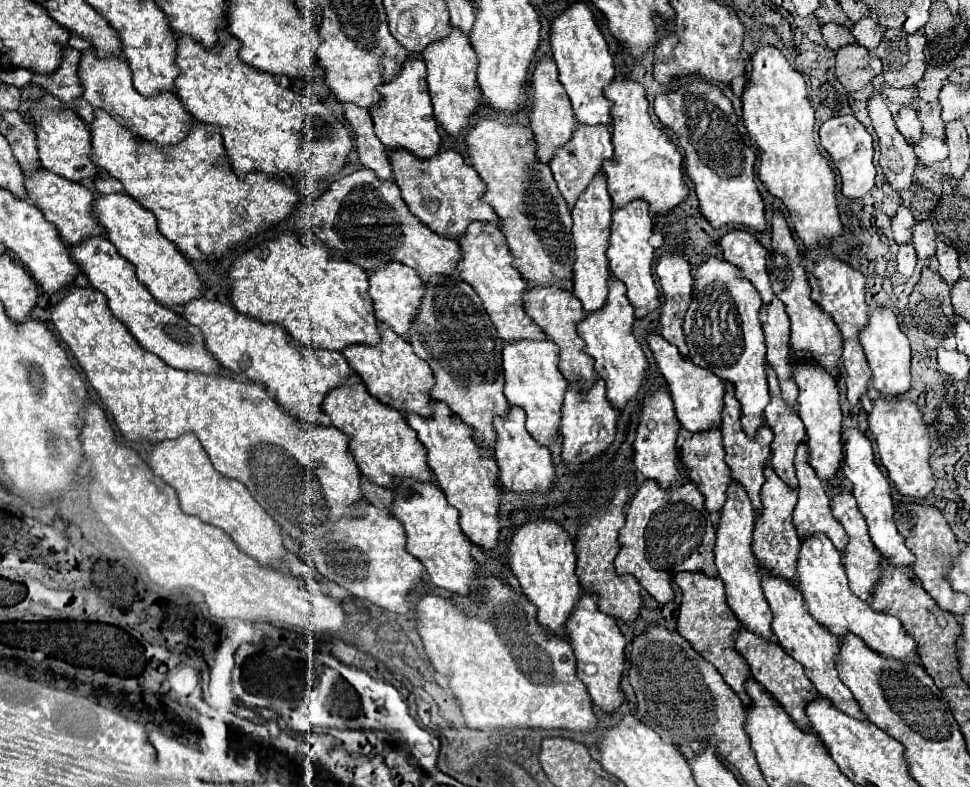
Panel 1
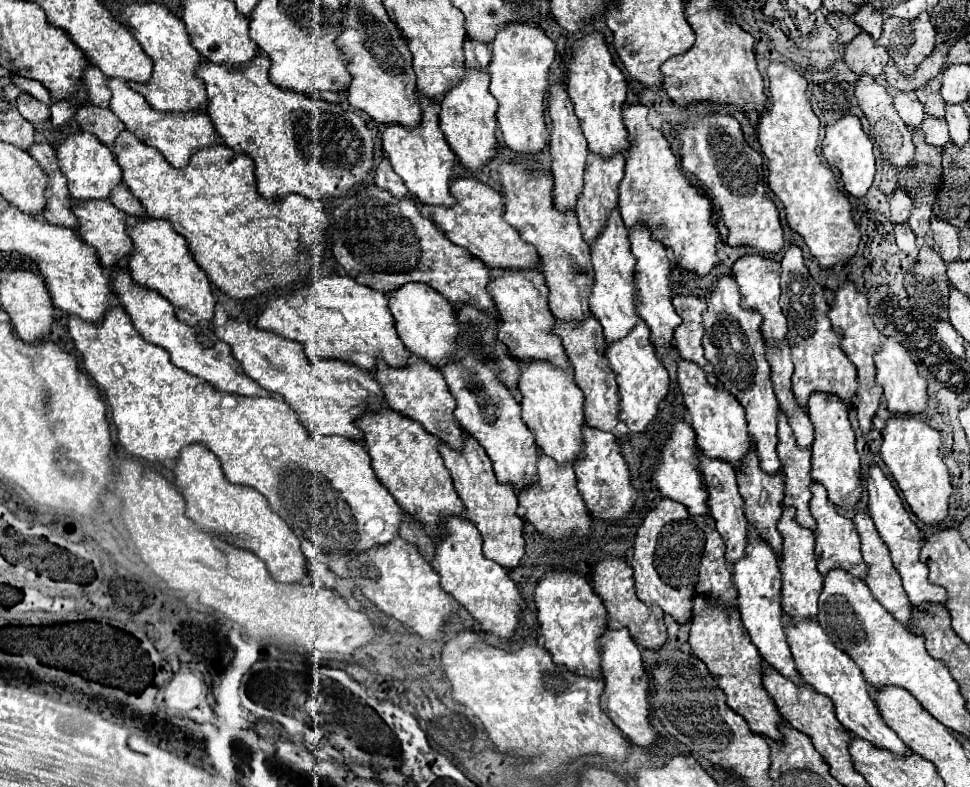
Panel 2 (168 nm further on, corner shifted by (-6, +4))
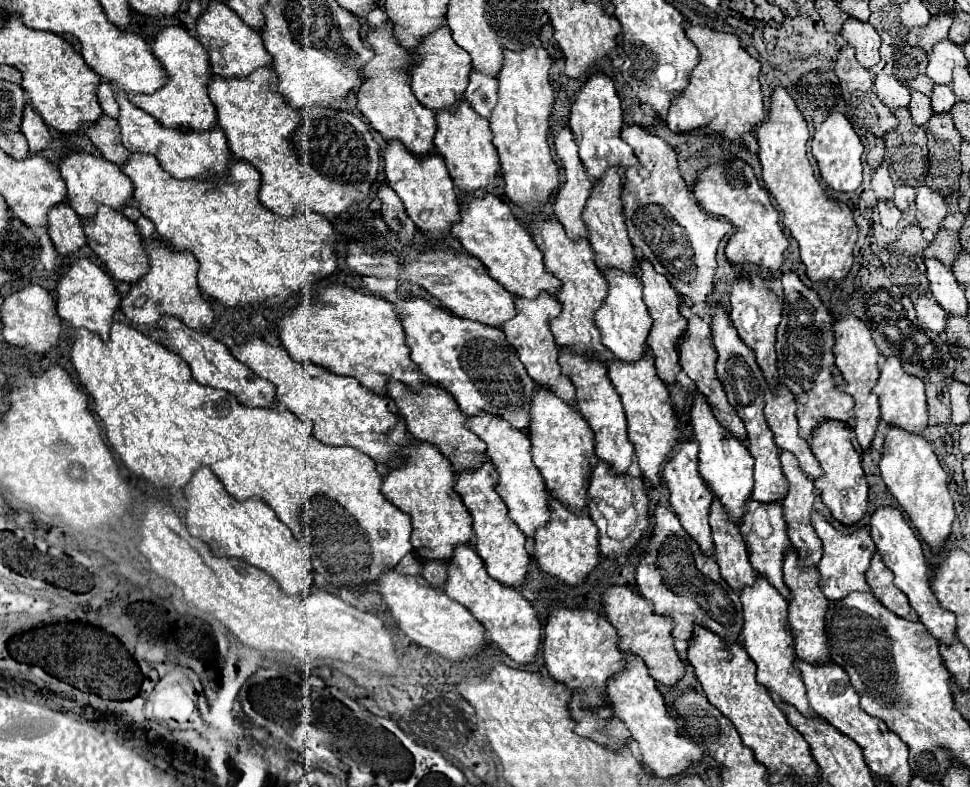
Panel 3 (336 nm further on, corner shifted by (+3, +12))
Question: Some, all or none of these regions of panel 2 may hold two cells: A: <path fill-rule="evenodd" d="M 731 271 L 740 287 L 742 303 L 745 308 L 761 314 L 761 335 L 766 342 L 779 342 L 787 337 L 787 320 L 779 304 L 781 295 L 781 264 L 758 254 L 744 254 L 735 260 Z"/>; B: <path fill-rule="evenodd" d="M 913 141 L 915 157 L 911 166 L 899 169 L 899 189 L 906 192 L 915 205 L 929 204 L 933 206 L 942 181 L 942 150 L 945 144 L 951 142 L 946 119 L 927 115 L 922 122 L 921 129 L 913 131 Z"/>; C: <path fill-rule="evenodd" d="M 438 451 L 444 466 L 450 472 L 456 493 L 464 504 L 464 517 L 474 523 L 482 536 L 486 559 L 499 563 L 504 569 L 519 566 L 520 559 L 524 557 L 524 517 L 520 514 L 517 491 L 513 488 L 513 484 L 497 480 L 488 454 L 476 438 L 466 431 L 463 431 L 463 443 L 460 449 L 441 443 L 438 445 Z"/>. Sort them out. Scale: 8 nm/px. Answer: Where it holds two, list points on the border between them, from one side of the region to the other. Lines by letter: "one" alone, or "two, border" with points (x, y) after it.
A: one
B: two, border (921, 128), (924, 139), (928, 143), (942, 148)
C: one

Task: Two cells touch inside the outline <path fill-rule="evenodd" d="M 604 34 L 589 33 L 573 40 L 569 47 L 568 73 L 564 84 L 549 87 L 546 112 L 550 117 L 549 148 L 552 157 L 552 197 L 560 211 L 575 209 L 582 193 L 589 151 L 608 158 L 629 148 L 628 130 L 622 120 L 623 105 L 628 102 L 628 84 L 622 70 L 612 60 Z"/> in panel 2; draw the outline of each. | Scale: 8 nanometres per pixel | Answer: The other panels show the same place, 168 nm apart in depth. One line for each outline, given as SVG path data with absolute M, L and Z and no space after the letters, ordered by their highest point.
M589 33L573 40L569 47L568 73L564 85L574 104L588 149L608 158L629 148L628 130L622 120L623 105L628 102L628 84L622 70L612 60L604 34Z
M556 82L554 86L549 87L546 112L550 117L547 147L552 157L551 174L553 177L552 197L554 205L560 211L574 210L578 195L582 193L583 189L583 177L589 149L586 137L584 137L584 133L580 128L578 116L574 112L574 104L564 84Z

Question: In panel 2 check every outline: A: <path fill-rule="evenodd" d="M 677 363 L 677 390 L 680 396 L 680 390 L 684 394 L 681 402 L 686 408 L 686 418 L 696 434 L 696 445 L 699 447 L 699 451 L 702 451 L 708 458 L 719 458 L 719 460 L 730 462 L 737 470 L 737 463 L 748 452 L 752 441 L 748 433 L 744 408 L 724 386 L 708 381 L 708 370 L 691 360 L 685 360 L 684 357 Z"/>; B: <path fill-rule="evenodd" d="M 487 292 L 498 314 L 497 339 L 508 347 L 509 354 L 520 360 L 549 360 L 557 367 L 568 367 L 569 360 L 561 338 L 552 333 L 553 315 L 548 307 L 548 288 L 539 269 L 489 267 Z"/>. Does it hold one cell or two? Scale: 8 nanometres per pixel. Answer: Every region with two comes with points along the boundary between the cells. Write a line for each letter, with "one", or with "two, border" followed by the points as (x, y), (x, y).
A: one
B: one

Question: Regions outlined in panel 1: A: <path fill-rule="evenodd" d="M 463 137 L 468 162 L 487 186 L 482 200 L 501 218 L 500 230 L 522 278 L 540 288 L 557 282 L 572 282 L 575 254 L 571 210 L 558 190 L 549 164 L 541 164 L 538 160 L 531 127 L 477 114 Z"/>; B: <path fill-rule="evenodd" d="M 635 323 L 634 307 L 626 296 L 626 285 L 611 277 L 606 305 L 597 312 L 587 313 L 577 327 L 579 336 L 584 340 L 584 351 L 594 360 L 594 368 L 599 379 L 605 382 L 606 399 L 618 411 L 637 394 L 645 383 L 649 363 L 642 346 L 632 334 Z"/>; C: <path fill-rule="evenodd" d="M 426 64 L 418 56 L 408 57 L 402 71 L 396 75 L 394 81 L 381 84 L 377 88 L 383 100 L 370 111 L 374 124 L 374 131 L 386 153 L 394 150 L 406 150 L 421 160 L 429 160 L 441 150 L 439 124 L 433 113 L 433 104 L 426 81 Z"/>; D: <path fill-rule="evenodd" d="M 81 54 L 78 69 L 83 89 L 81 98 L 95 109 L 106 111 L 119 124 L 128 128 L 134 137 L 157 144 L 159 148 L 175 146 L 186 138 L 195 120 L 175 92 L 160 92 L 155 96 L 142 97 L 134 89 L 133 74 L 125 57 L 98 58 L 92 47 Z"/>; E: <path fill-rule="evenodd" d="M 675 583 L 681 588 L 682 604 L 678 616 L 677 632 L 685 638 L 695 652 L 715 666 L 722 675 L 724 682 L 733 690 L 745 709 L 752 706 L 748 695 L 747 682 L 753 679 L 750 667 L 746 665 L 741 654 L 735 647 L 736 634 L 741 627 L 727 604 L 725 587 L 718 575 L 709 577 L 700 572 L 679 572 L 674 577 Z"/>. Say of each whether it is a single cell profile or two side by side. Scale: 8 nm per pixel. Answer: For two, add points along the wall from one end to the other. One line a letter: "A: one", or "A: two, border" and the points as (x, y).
A: one
B: one
C: one
D: one
E: one

